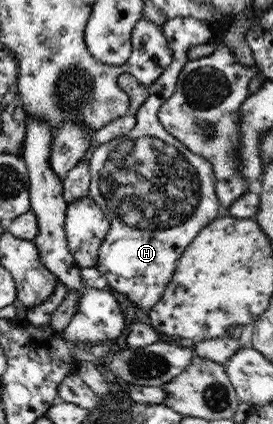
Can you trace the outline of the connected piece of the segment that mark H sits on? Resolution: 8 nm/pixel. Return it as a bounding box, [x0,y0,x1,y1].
[88,17,221,311]

